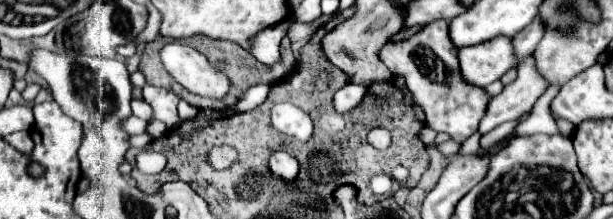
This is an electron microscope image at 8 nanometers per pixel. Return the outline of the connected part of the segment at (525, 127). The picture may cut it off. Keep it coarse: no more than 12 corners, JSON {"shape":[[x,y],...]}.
{"shape":[[549,88],[533,106],[531,118],[521,122],[509,136],[529,136],[535,132],[559,134],[549,114],[551,98],[559,88]]}

